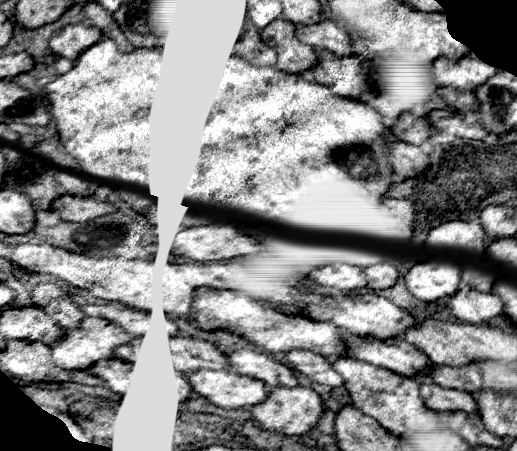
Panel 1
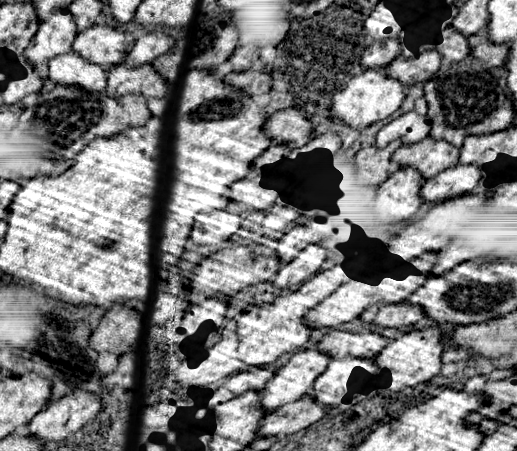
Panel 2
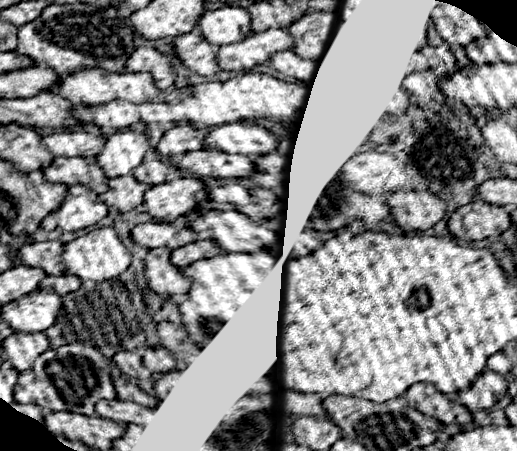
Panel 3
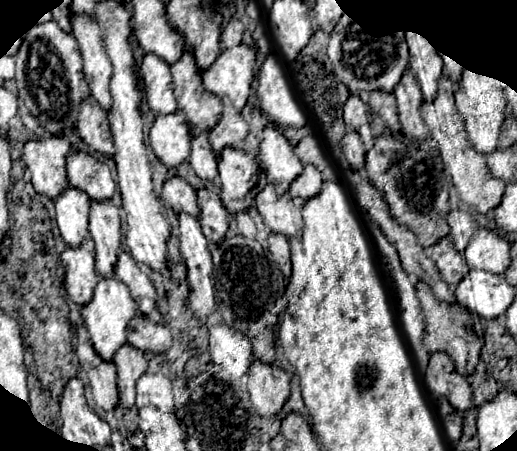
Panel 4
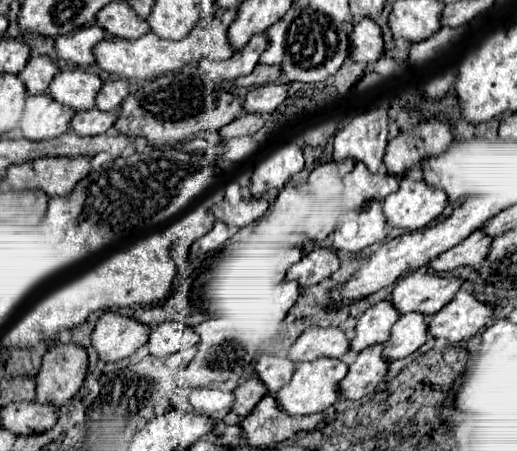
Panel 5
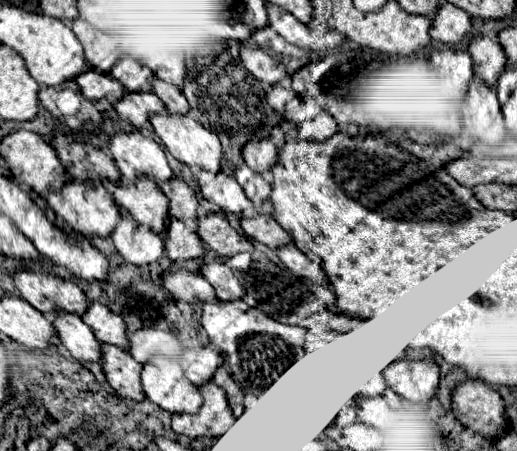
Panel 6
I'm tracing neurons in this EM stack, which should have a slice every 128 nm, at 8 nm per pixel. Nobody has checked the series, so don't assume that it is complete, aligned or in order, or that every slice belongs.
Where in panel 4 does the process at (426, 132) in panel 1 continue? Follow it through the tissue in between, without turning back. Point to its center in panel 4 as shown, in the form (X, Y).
(351, 146)

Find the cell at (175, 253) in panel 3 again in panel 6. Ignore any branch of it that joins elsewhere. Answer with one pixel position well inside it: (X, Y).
(257, 189)

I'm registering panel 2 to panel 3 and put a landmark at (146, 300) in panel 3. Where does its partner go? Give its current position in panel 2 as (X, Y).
(272, 106)

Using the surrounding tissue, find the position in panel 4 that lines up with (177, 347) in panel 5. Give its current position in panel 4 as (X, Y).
(219, 367)

